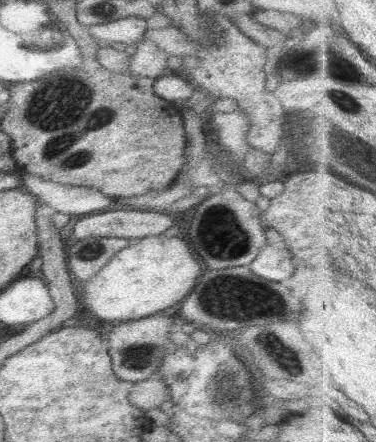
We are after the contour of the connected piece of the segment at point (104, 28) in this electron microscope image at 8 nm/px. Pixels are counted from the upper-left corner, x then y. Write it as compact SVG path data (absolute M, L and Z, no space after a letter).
M125 17L88 28L89 33L101 45L115 45L115 43L126 45L138 44L143 39L145 30L149 30L146 20L139 17Z

